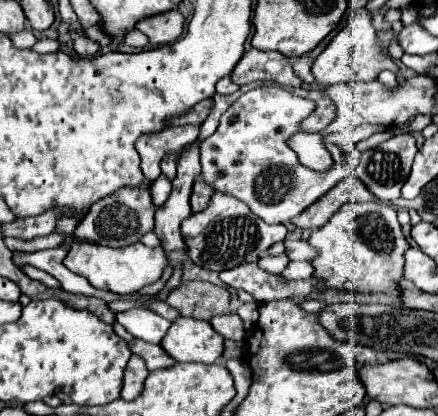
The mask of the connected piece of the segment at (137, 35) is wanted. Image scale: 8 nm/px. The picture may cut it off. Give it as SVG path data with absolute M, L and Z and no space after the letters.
M131 28L131 30L127 30L125 32L125 36L123 36L123 42L127 44L127 46L135 46L135 48L143 48L143 46L147 46L147 36L141 32L141 30L137 30L137 28Z

